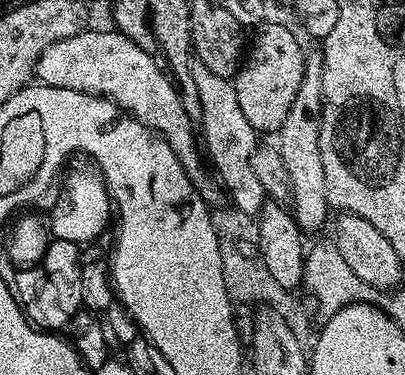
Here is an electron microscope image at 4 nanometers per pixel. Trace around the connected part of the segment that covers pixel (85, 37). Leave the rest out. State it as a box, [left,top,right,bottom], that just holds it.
[35,28,223,203]

